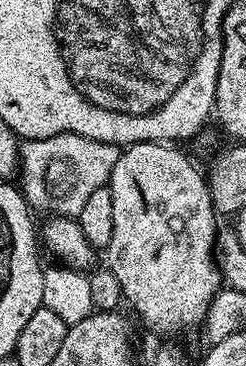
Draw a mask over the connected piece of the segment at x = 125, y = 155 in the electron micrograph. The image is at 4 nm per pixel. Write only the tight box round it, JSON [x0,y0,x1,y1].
[105,142,221,332]

